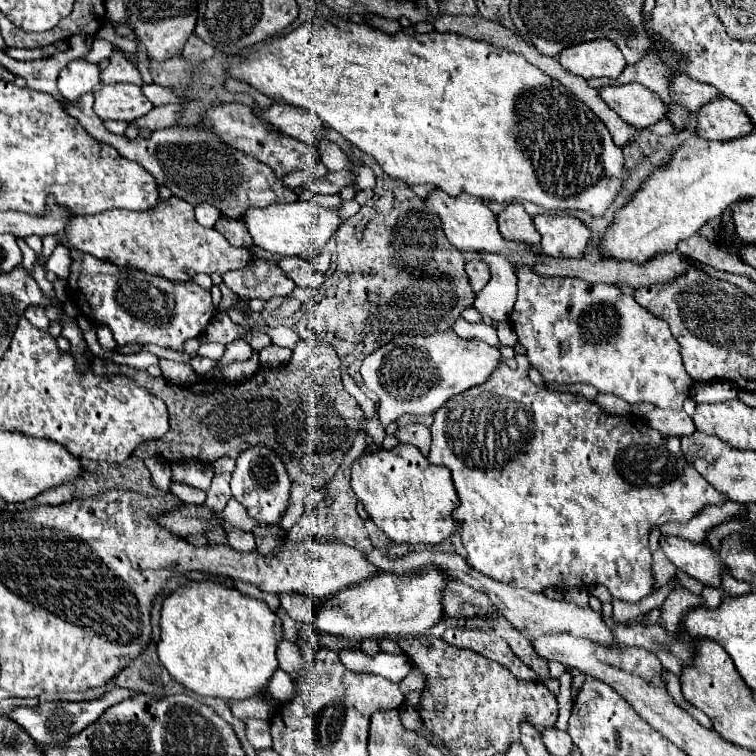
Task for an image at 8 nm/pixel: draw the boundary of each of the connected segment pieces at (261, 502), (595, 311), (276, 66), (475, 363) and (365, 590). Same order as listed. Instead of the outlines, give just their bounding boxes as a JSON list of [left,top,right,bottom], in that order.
[[231,445,291,525],[511,269,693,410],[225,17,627,217],[361,331,501,425],[315,567,447,643]]

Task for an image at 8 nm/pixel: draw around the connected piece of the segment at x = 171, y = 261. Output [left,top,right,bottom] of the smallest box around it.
[65,197,255,281]

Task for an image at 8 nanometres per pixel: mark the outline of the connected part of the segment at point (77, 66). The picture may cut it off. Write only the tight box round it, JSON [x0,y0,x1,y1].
[59,59,99,103]

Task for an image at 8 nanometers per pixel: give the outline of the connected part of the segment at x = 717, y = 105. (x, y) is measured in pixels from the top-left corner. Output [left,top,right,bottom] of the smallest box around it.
[697,97,755,141]

